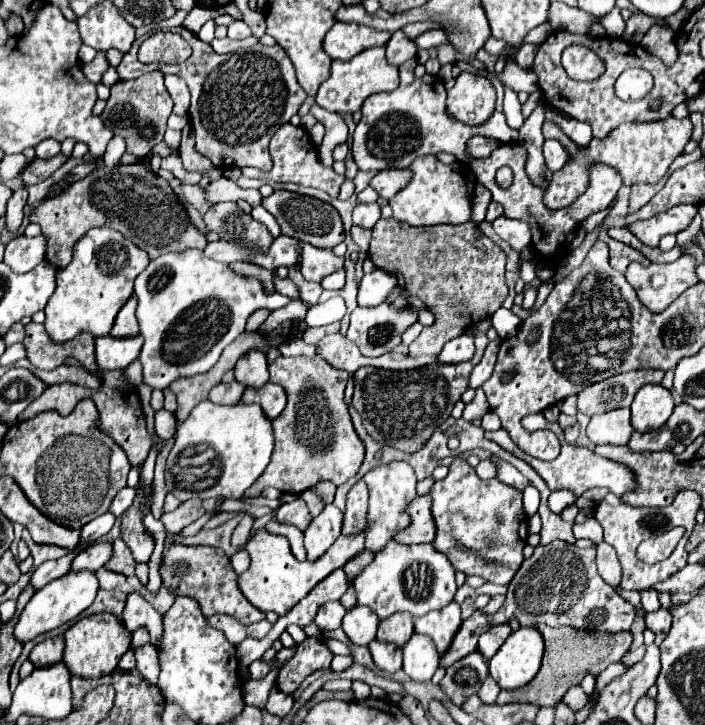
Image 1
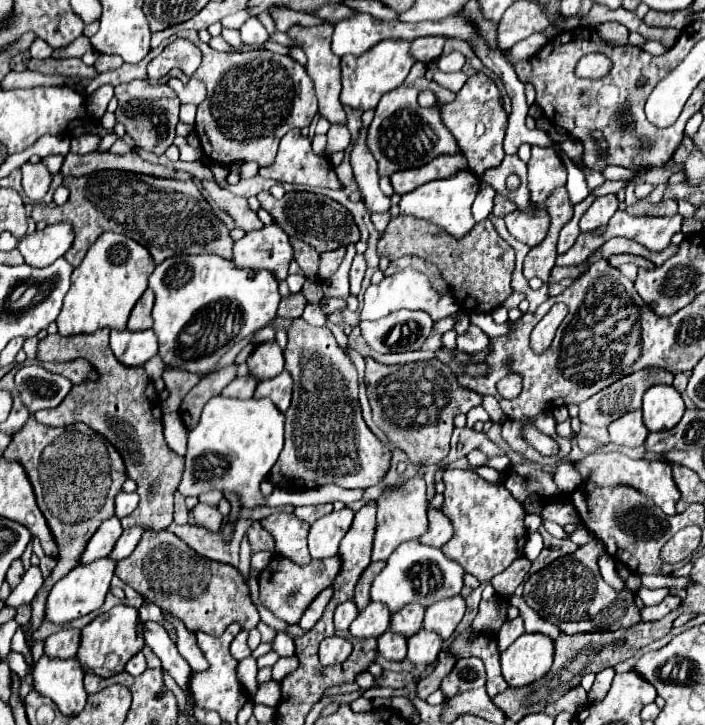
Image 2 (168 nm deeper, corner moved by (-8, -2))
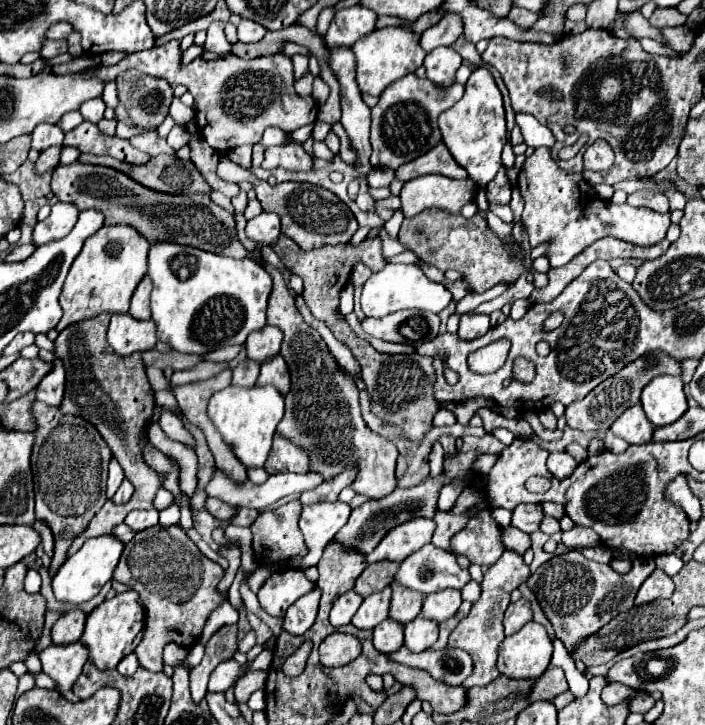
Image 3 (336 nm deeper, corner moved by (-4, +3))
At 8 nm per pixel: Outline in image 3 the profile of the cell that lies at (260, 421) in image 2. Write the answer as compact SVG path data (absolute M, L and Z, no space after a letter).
M254 385L254 387L226 387L212 395L208 405L208 415L214 421L216 429L222 433L224 441L234 447L236 457L246 467L262 467L268 459L272 437L276 433L276 425L284 415L284 397L276 387L270 385Z

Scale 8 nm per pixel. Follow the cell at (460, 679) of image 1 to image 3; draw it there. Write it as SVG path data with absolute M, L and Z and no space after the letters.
M402 645L398 651L388 655L392 661L422 669L432 675L432 679L448 685L460 685L470 673L472 673L472 659L462 649L426 649L422 653L412 653L406 645Z

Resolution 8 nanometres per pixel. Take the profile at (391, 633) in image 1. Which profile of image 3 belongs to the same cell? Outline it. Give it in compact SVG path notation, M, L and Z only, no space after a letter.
M398 581L392 583L392 603L390 603L390 619L406 625L416 619L422 611L424 595L420 591L412 591Z

